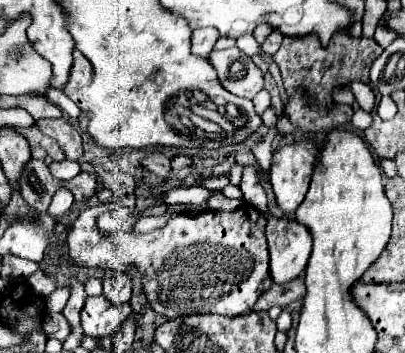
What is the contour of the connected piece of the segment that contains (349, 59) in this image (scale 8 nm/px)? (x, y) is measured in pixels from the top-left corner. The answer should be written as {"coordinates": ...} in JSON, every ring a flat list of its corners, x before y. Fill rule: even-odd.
{"coordinates":[[344,28,344,32,336,32,327,46,322,46,316,36,306,36,304,40,292,40,292,36,284,36,280,50,274,54,274,62,282,72,282,82,288,94,284,116,300,132,327,131,350,123,351,106,334,102,334,88,347,85,352,80,370,84,368,68,372,66,376,56,384,52,384,48,374,38,350,36,350,30,352,28]]}

